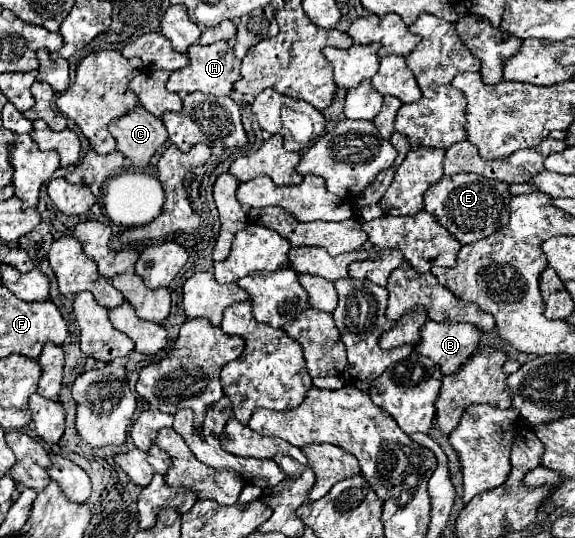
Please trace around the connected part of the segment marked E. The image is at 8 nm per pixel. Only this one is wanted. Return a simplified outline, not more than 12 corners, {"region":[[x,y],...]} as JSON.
{"region":[[441,177],[425,211],[461,245],[509,221],[509,183]]}

